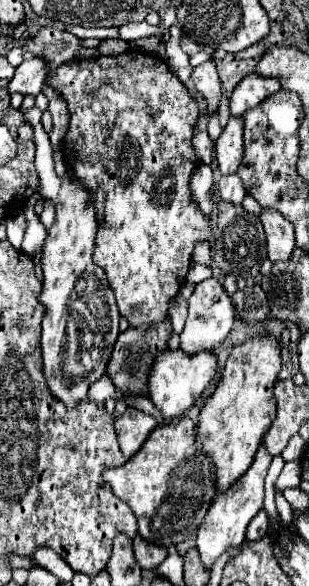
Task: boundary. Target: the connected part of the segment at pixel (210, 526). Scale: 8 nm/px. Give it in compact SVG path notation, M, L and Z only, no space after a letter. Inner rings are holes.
M260 444L256 458L252 462L252 466L248 468L248 472L224 494L216 496L206 518L202 520L200 528L198 528L198 538L196 538L196 548L202 556L202 562L212 568L214 560L228 548L232 546L240 546L246 538L246 526L248 522L258 514L258 510L262 510L262 498L264 498L264 478L268 472L268 466L272 462L272 456L268 454L266 446Z

